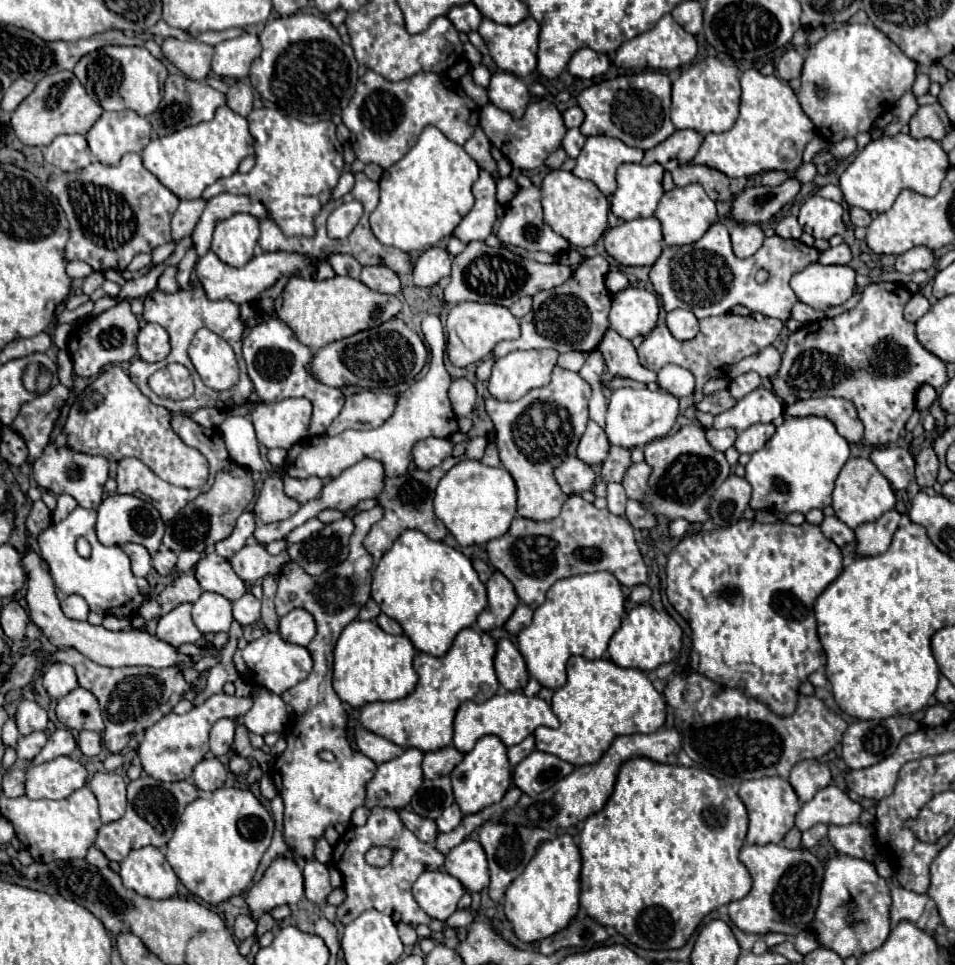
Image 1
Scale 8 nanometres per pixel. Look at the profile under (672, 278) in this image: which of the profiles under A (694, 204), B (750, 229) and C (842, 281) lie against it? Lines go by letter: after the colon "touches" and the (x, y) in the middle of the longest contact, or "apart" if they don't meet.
A: touches (691, 242)
B: touches (734, 252)
C: touches (796, 273)

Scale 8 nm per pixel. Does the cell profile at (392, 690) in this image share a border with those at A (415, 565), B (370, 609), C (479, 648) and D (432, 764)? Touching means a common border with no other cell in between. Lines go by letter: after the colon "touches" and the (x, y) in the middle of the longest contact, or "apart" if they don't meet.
A: touches (410, 641)
B: touches (365, 620)
C: touches (403, 696)
D: apart

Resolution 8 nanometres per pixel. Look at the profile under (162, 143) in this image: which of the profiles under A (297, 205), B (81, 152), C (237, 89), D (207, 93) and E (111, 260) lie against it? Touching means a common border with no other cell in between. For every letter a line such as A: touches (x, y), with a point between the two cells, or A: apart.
A: touches (214, 182)
B: apart
C: touches (234, 111)
D: touches (192, 124)
E: touches (158, 178)

